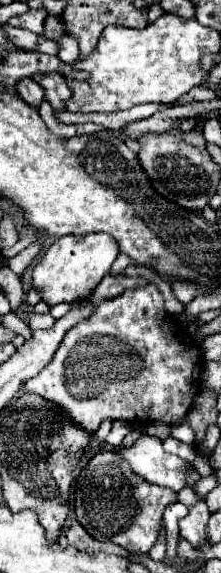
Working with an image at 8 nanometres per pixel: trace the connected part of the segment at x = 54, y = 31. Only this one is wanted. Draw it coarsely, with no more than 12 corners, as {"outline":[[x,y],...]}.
{"outline":[[47,16],[43,36],[59,40],[63,30],[59,16]]}

